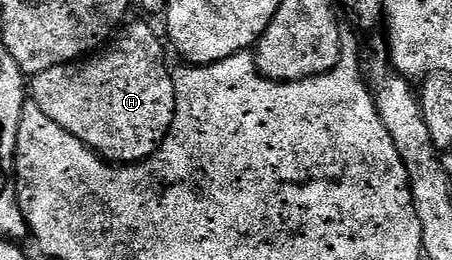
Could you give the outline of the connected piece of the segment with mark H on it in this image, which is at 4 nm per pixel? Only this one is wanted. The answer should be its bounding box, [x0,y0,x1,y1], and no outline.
[31,22,175,164]

